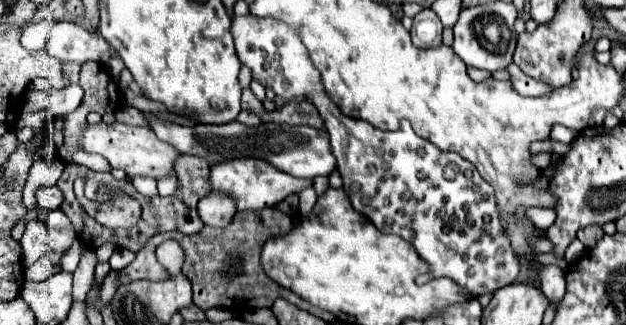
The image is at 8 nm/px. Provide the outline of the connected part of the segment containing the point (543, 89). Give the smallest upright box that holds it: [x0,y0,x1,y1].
[508,63,554,97]

